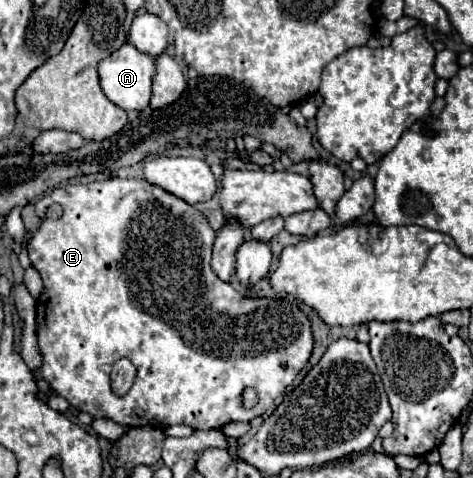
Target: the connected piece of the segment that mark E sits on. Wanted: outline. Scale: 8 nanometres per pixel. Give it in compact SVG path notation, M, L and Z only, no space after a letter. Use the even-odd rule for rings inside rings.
M106 178L90 184L68 184L66 188L56 188L44 198L40 198L36 204L36 214L40 216L40 226L34 230L30 240L26 242L32 266L40 272L44 280L44 292L38 298L38 344L40 352L44 356L44 364L40 368L40 376L52 386L54 392L64 396L70 406L88 412L92 418L110 418L120 426L158 426L160 430L174 424L186 424L194 430L216 430L224 424L242 420L250 422L252 418L266 414L268 408L272 408L272 402L284 394L286 386L292 384L296 374L306 366L314 338L310 332L310 320L306 314L288 300L272 300L272 298L244 298L238 294L228 282L222 282L214 270L210 268L210 256L212 256L212 244L216 238L216 232L210 228L206 216L198 212L192 204L184 202L182 198L166 192L164 188L150 184L144 178ZM52 204L60 204L64 208L64 214L56 220L44 218L46 210ZM126 356L134 362L138 374L132 384L132 388L124 396L116 396L110 390L110 370L112 364ZM254 388L258 392L258 402L254 408L244 408L242 404L242 390Z

